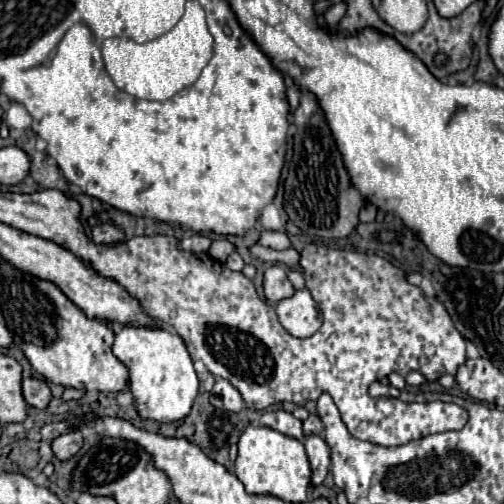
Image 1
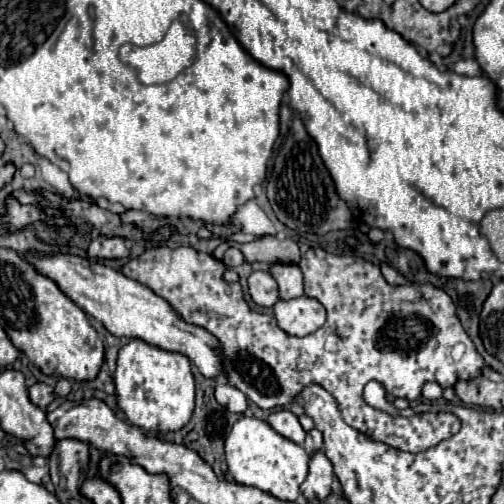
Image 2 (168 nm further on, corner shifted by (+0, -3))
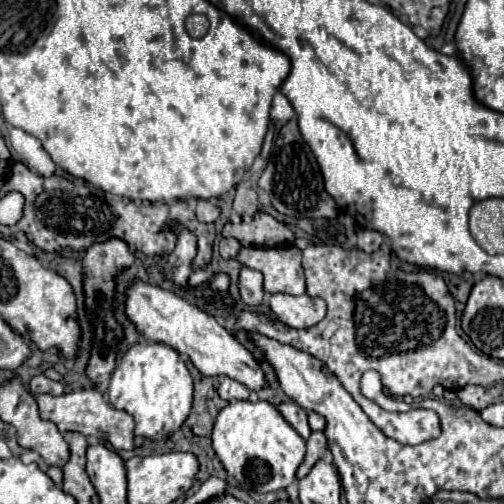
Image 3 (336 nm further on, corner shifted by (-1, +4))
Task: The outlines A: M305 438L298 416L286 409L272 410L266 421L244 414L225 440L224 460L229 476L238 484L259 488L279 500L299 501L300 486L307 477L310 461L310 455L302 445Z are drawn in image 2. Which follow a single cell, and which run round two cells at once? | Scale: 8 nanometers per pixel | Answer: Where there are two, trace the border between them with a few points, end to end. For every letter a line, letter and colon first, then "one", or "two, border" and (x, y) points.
A: two, border (265, 421), (277, 432), (301, 445)

